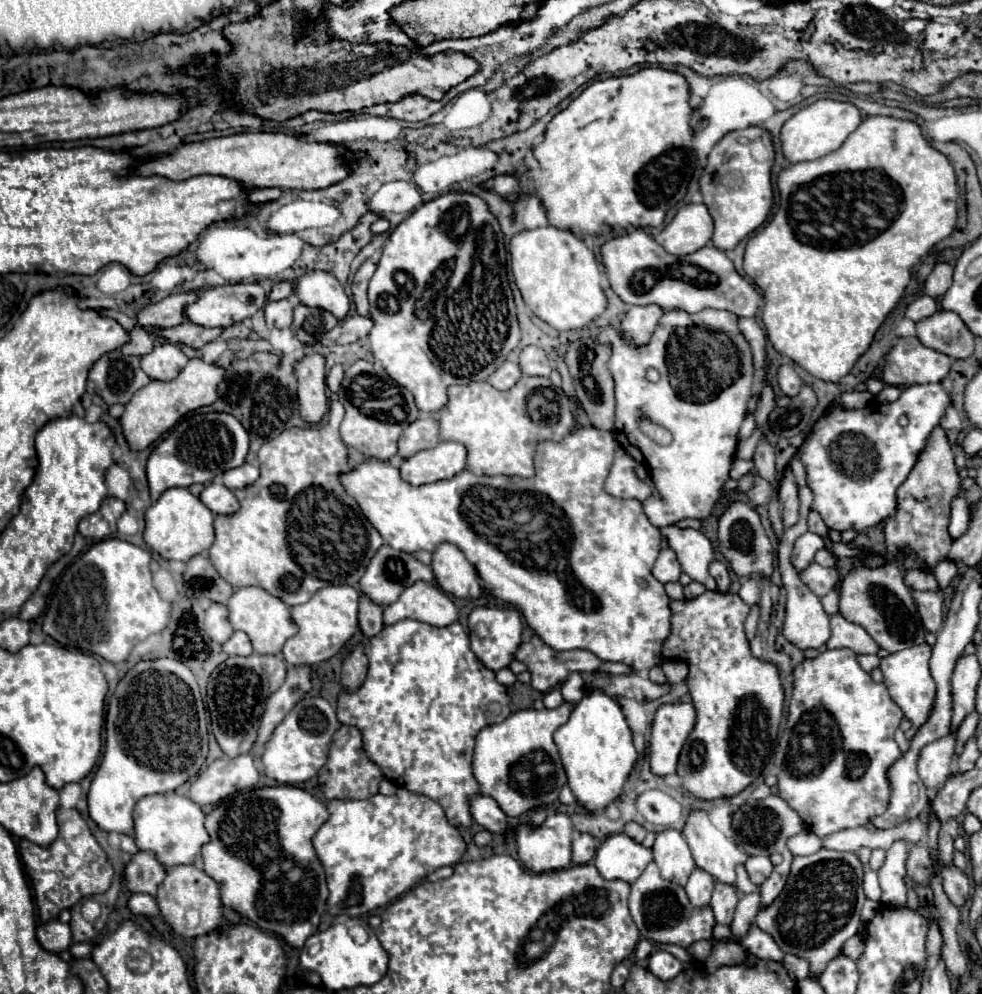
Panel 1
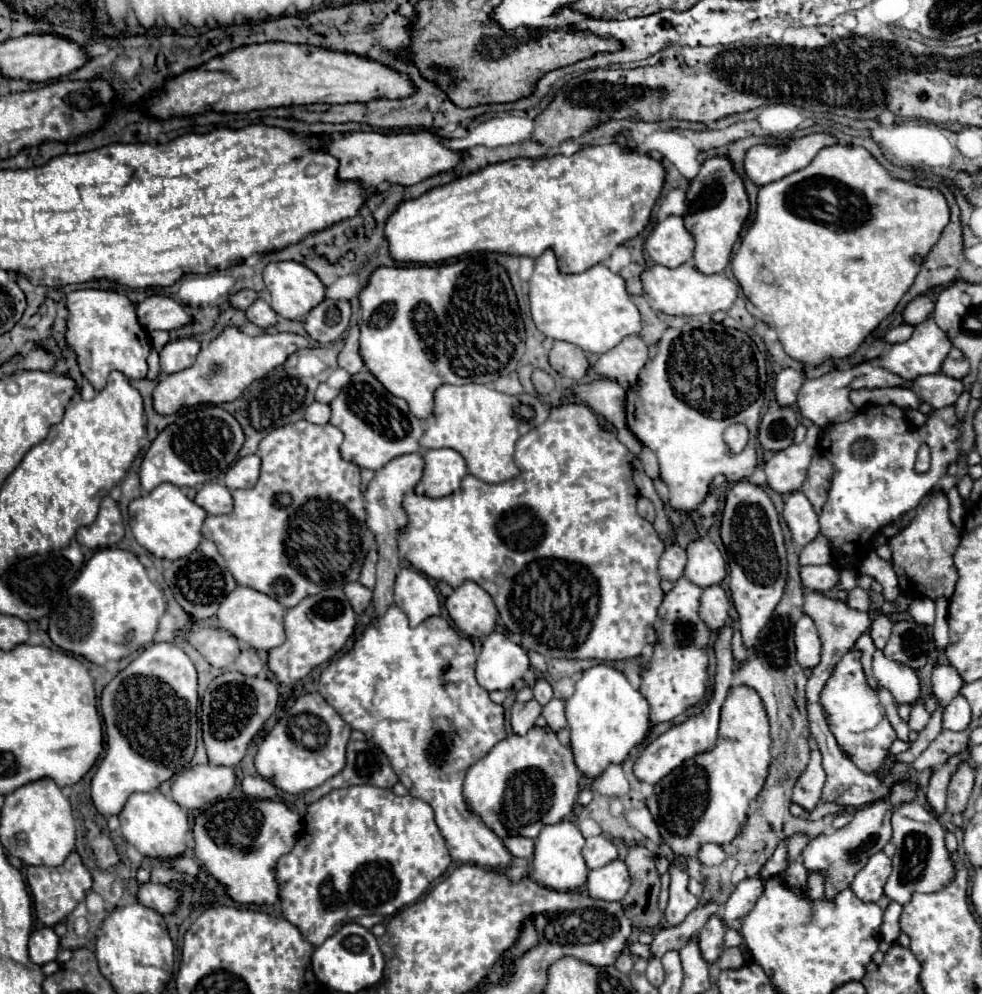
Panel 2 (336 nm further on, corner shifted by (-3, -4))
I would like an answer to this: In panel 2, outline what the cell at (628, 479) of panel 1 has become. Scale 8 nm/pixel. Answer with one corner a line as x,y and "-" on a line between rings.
639,496
639,500
637,500
637,512
639,512
645,520
649,520
649,522
655,520
655,508
653,508
653,504
651,504
649,498

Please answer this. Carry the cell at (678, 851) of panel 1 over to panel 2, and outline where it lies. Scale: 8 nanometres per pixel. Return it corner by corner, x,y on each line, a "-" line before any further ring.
671,864
669,876
671,876
671,886
669,886
669,904
665,916
671,926
677,926
699,904
699,900
689,892
689,872
685,866

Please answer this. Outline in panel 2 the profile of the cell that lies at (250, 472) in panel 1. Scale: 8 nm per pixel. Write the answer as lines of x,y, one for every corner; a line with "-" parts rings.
251,454
245,458
239,458
225,474
225,484
229,490
237,490
237,488
253,488
253,484
259,478
259,468
261,468
261,460
259,456

